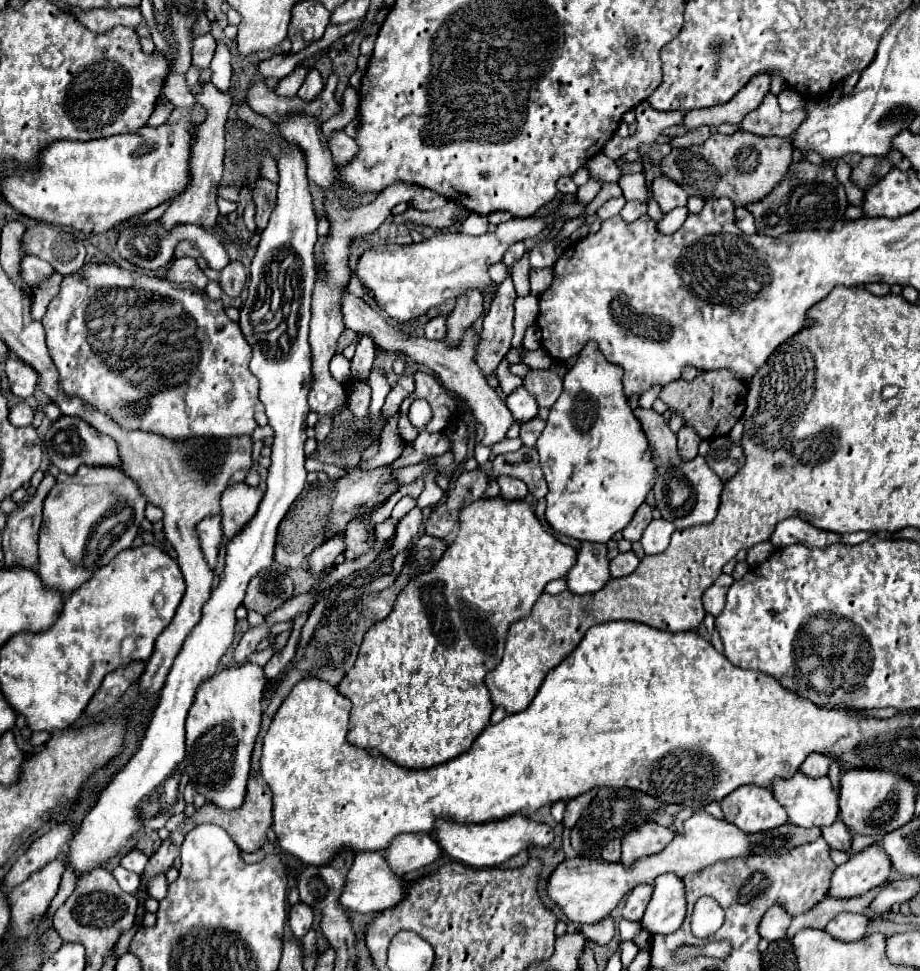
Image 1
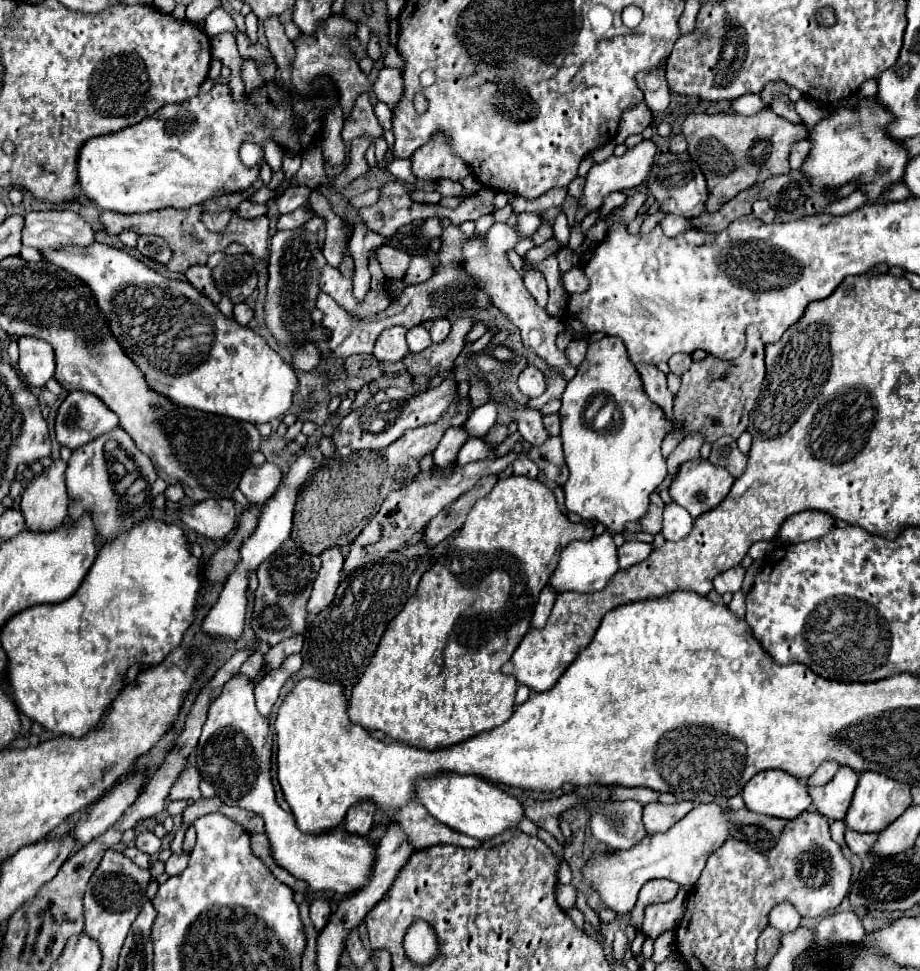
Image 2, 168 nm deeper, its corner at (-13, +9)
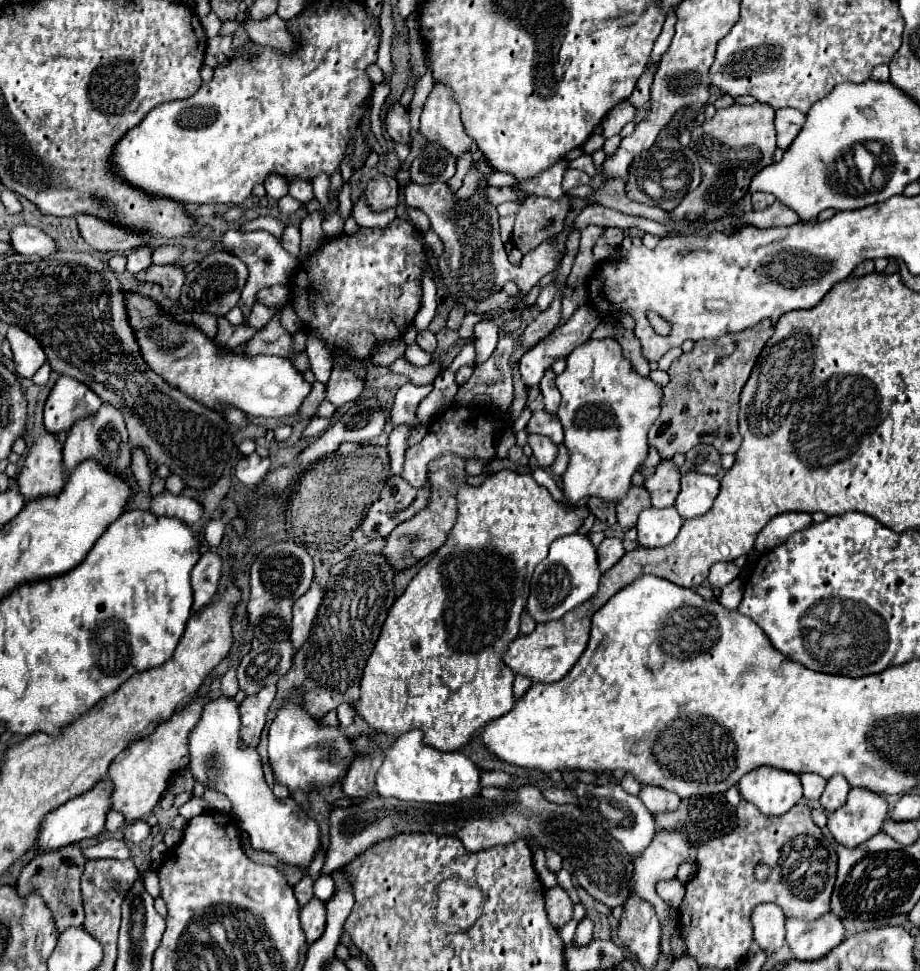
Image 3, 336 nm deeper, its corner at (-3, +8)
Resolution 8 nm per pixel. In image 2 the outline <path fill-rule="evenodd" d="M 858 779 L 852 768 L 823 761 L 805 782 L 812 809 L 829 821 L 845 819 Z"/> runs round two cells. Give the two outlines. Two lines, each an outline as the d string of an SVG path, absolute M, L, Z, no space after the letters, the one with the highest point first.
M823 761L822 764L818 766L818 769L816 769L816 772L813 773L805 783L822 786L834 777L839 767L841 767L841 765L838 765L838 763L834 761Z
M841 766L828 783L818 786L805 783L811 806L829 821L843 820L853 799L859 773Z

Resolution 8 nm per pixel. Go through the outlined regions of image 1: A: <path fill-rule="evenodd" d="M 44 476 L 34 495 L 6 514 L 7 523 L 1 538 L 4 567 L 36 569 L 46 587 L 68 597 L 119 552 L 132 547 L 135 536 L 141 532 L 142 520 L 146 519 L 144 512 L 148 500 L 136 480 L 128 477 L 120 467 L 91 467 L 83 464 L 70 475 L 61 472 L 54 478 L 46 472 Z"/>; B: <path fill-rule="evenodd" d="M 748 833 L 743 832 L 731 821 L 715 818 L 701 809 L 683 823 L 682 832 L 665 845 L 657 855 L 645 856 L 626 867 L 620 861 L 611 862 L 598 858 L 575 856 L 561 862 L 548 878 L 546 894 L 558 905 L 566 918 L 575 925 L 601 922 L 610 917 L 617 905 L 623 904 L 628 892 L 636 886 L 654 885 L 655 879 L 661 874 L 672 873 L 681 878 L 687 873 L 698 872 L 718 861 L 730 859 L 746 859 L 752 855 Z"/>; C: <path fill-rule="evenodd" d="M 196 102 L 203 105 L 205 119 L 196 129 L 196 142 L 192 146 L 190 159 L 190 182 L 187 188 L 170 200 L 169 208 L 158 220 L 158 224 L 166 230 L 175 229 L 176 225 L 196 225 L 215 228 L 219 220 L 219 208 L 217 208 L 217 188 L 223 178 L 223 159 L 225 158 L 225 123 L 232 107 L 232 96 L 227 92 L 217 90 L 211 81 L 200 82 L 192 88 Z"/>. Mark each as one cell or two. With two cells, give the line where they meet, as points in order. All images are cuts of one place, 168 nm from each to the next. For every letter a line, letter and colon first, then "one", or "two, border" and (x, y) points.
A: two, border (56, 478), (43, 500), (44, 523), (37, 541), (36, 568)
B: one
C: one

